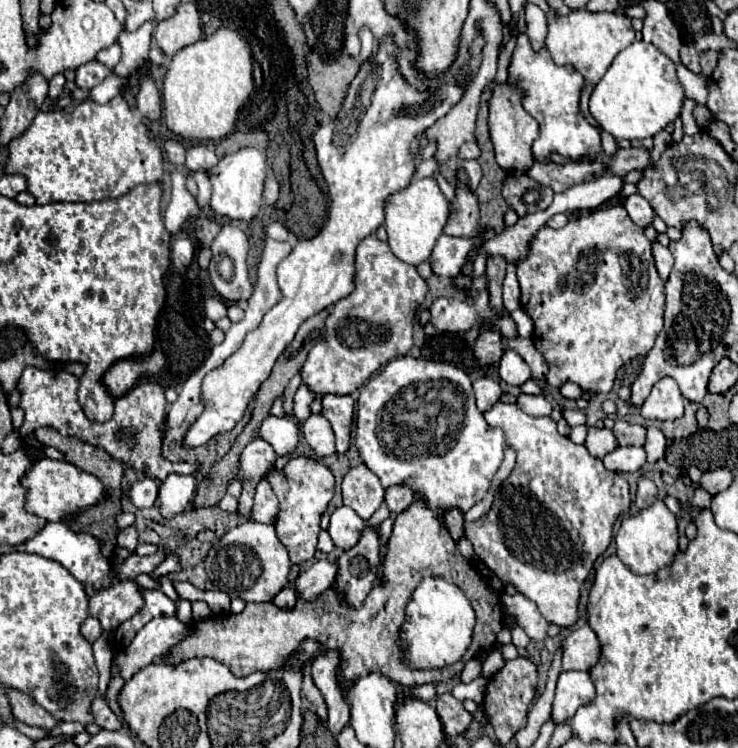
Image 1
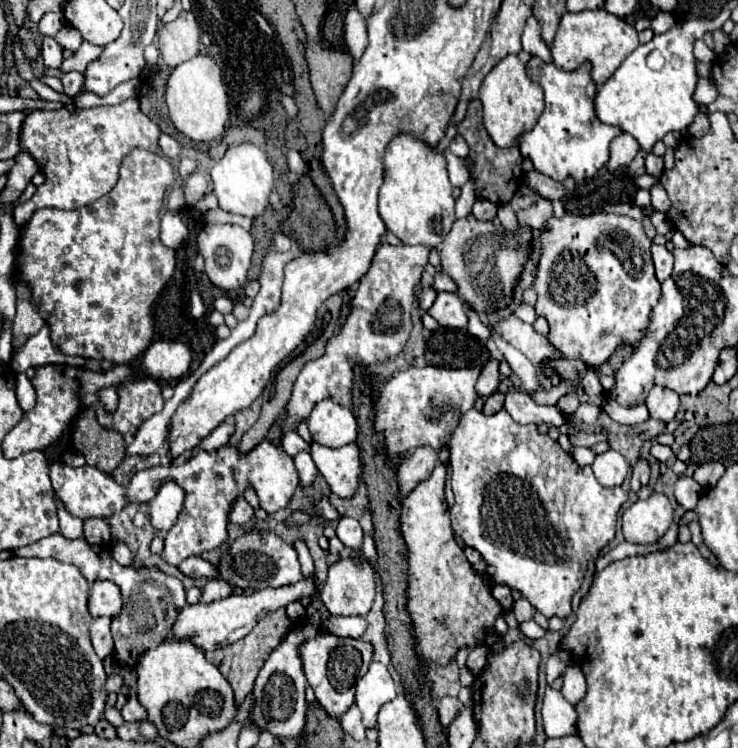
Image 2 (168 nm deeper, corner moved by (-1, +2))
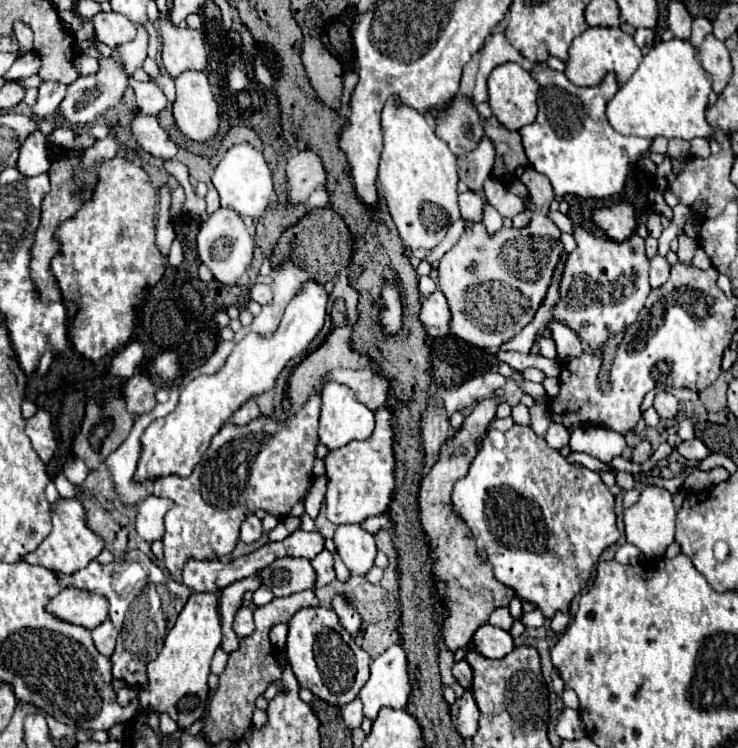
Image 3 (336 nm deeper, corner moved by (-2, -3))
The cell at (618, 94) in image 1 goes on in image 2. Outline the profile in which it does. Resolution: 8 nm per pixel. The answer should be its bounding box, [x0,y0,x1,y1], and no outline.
[595,19,717,153]

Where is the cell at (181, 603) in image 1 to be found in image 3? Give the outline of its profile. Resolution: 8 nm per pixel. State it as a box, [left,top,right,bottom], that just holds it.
[140,592,222,730]

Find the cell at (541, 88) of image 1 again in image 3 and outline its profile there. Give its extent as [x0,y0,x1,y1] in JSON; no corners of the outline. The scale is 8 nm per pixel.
[520,62,652,196]

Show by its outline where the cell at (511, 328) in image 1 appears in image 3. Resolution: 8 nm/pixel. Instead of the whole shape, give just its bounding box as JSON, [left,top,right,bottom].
[420,290,452,332]

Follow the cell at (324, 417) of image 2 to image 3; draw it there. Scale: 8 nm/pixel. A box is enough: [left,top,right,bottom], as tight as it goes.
[318,384,374,448]

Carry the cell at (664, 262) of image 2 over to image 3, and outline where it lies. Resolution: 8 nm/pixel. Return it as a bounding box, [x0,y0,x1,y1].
[650,254,670,288]

